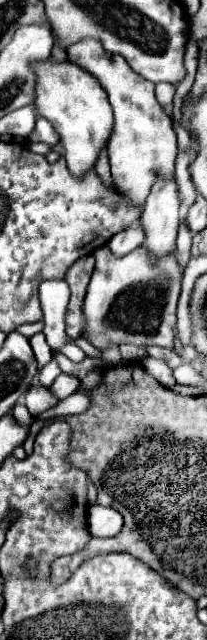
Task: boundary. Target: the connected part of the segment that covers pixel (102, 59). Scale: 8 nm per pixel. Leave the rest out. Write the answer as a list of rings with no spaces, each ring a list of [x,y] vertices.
[[[84,39],[68,49],[72,63],[94,75],[108,93],[108,100],[114,111],[114,133],[108,141],[108,157],[112,167],[114,187],[130,203],[144,209],[144,201],[156,179],[174,177],[174,161],[178,155],[176,133],[172,119],[164,113],[154,97],[154,83],[146,81],[130,69],[124,57],[106,53],[94,39]]]

